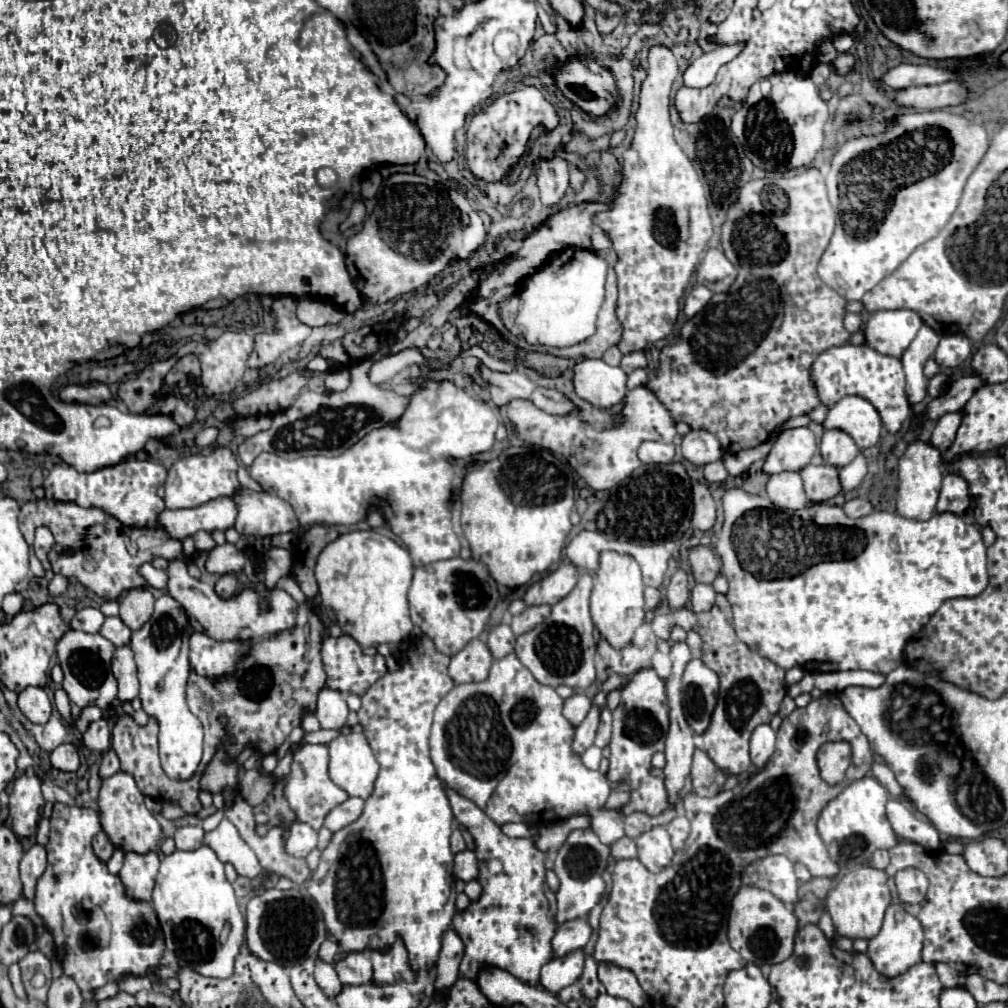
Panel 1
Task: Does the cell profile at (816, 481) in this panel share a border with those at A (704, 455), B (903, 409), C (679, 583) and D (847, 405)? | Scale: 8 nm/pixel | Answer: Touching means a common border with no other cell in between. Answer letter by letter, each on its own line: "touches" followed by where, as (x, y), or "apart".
A: apart
B: apart
C: apart
D: apart

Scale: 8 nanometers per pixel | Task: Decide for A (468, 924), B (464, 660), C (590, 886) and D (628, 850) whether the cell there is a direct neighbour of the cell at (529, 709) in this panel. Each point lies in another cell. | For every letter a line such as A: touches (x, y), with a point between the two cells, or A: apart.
A: touches (475, 805)
B: touches (478, 681)
C: touches (599, 838)
D: touches (617, 839)

